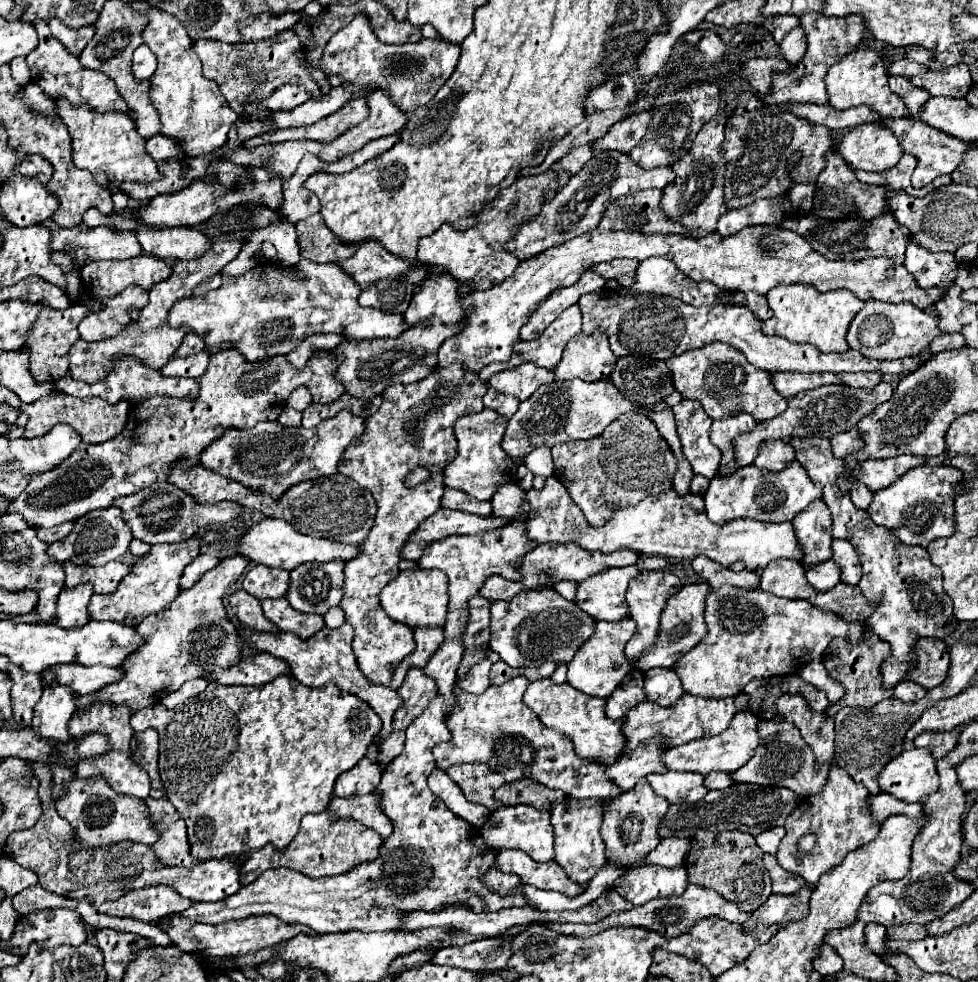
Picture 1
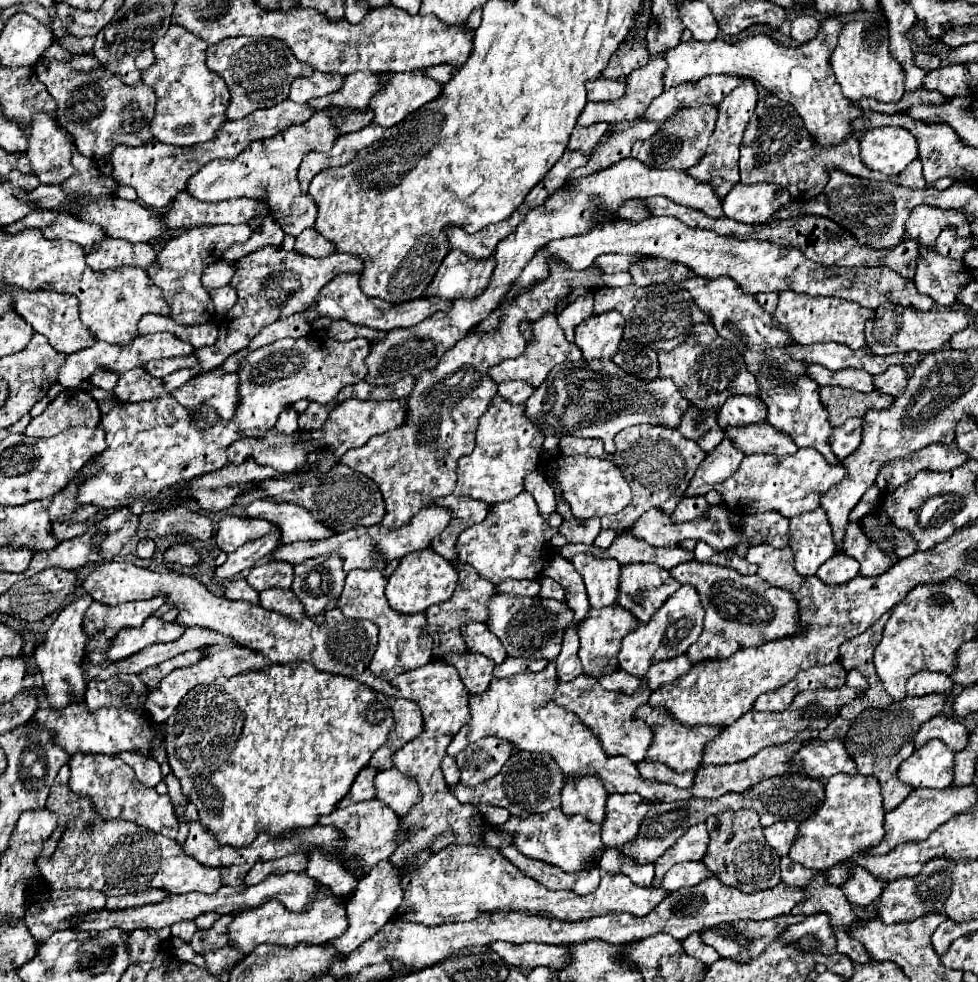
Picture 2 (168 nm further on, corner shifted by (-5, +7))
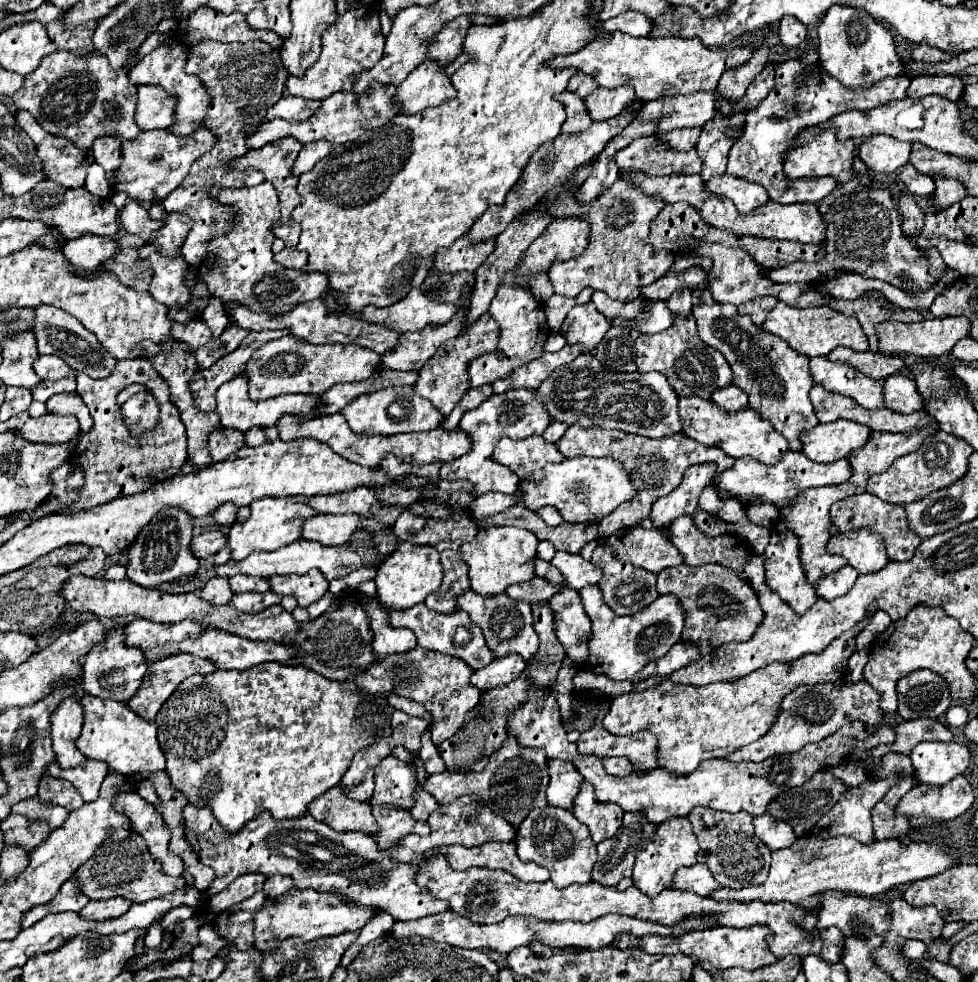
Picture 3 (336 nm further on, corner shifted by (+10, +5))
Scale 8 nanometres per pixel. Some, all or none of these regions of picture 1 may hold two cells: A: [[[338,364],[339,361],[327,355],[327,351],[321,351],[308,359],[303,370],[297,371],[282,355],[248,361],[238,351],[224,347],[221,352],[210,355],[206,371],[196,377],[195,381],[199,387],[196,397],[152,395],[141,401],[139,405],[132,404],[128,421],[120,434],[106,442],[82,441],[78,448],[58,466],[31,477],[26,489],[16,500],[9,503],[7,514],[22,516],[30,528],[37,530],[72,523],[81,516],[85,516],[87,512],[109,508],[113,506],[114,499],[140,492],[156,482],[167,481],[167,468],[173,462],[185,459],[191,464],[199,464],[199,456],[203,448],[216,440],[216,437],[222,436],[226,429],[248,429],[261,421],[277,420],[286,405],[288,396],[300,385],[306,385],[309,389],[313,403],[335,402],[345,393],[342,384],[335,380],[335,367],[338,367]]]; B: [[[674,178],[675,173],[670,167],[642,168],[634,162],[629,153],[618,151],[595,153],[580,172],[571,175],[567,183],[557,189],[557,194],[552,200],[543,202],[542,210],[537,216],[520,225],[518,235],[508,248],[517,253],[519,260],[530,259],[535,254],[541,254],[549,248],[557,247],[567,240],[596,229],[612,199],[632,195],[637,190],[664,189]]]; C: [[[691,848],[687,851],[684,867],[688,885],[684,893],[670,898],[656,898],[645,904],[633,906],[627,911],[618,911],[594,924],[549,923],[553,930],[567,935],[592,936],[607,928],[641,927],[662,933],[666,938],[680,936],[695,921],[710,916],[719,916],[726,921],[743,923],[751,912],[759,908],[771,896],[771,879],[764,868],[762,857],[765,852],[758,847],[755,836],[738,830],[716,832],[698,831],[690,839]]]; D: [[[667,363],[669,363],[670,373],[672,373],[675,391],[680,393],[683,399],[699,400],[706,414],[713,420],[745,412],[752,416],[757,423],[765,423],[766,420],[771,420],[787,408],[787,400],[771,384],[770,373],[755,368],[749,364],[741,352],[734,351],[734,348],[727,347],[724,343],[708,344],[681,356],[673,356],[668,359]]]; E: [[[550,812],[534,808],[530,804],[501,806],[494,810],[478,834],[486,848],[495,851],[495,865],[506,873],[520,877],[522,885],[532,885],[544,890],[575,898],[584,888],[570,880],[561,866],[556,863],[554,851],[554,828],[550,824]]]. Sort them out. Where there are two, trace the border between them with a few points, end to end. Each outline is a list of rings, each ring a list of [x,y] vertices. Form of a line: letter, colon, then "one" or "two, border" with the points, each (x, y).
A: one
B: one
C: two, border (688, 883), (695, 883), (714, 889), (750, 913)
D: one
E: two, border (496, 852), (502, 848), (516, 848), (525, 851), (536, 861), (553, 860)

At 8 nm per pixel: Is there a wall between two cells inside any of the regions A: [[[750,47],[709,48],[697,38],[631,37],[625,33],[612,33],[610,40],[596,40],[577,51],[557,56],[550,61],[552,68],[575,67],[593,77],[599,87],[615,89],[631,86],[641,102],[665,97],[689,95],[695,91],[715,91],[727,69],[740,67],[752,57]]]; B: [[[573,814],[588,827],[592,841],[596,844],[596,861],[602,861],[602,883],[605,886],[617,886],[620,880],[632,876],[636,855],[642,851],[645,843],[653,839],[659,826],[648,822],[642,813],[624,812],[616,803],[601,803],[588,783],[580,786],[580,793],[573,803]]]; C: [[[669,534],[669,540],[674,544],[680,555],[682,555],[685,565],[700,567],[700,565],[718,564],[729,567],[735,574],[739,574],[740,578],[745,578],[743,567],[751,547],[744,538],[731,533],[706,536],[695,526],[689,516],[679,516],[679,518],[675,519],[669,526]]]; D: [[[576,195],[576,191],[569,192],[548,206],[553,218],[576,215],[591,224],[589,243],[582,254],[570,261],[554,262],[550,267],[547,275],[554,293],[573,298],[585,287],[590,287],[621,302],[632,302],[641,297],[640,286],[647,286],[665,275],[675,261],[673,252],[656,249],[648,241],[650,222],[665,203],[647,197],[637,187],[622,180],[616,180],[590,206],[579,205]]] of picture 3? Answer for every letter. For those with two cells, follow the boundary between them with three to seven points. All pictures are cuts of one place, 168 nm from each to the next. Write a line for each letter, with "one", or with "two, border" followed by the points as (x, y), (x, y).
A: one
B: two, border (625, 812), (618, 829), (610, 837), (596, 844)
C: one
D: one

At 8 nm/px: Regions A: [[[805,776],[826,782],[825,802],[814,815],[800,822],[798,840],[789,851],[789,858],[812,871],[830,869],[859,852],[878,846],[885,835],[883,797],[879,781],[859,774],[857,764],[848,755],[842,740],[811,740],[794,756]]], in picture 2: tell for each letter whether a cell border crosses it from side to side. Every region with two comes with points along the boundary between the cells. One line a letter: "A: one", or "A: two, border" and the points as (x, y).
A: two, border (858, 774), (848, 775), (844, 772), (838, 772), (826, 781)

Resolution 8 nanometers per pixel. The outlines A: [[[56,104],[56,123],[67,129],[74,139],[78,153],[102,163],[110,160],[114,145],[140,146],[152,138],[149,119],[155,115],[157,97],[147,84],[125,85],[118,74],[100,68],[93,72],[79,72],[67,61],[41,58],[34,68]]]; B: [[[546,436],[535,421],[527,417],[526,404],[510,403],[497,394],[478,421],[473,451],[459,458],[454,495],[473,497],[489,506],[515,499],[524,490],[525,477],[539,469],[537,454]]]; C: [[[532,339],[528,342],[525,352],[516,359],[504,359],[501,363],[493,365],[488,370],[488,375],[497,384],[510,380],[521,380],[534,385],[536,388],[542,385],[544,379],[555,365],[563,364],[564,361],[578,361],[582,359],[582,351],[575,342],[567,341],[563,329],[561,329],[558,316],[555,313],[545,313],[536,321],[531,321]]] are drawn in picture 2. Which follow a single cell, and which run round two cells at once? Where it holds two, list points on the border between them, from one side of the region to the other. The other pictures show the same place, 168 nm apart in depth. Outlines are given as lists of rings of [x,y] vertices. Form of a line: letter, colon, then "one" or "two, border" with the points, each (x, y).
A: one
B: one
C: one

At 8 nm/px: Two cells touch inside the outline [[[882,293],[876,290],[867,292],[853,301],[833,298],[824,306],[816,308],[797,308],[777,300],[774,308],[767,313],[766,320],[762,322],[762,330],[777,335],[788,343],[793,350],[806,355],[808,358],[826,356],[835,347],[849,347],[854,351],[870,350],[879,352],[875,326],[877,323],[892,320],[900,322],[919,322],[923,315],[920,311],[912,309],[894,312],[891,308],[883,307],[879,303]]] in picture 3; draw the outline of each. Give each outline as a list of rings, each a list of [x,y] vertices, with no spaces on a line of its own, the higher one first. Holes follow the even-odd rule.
[[[872,290],[872,292],[867,292],[853,301],[833,298],[832,301],[827,302],[828,306],[844,313],[847,317],[858,318],[862,330],[864,330],[866,337],[868,337],[869,350],[874,353],[879,352],[877,348],[877,336],[875,334],[877,323],[887,320],[919,322],[923,319],[920,311],[902,309],[899,312],[894,312],[891,308],[883,307],[883,304],[879,303],[882,296],[882,293]]]
[[[777,300],[774,308],[767,313],[766,320],[762,322],[762,330],[784,339],[793,350],[808,358],[826,356],[833,348],[841,346],[858,352],[869,350],[868,337],[858,318],[847,317],[828,304],[816,308],[797,308]]]

